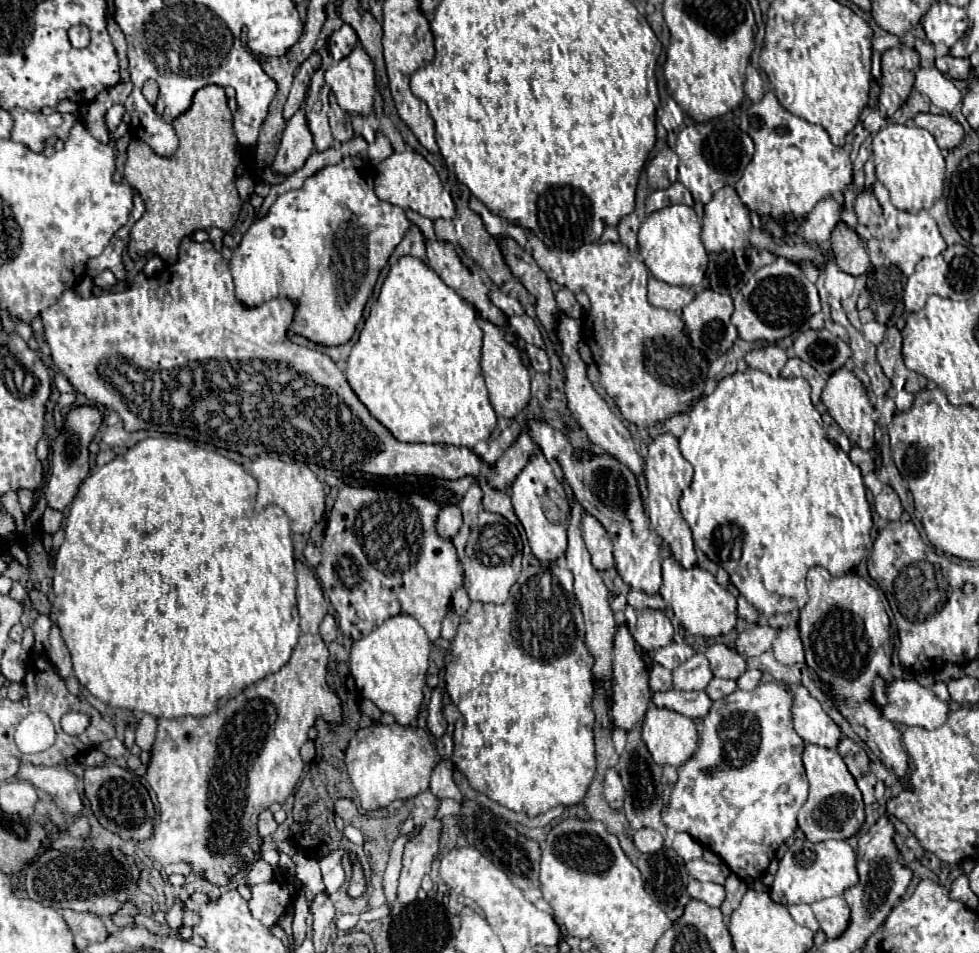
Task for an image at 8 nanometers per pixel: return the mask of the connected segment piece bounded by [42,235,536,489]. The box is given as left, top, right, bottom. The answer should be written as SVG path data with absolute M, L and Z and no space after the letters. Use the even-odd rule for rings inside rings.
M186 235L182 239L182 243L180 243L176 263L164 267L162 271L158 271L152 277L148 277L144 271L140 271L134 277L134 281L124 291L118 291L118 293L116 291L106 291L102 295L92 295L92 297L86 299L86 297L76 295L72 289L68 289L68 291L64 291L64 295L60 297L60 301L56 305L42 311L42 323L44 323L44 335L46 335L46 341L50 345L54 365L68 377L68 381L74 385L76 391L86 395L90 401L116 411L118 417L124 421L126 431L150 429L150 431L160 431L160 433L168 433L168 435L178 435L178 437L184 435L186 439L202 443L206 447L232 449L232 451L238 451L240 455L246 455L246 457L260 455L262 451L278 453L280 457L302 461L302 463L314 463L314 465L326 467L330 471L338 471L338 473L364 471L364 473L384 475L384 477L394 477L394 475L434 475L434 477L442 477L442 479L460 479L464 475L474 475L475 478L484 478L492 487L498 487L498 489L508 487L516 479L516 475L522 471L528 457L534 453L536 447L534 447L534 441L532 441L528 431L522 431L518 435L514 445L510 445L504 451L504 455L498 459L498 463L494 467L486 467L486 464L466 447L422 445L422 443L402 443L402 441L398 441L382 423L378 423L368 413L368 409L354 395L354 391L348 385L344 373L336 367L336 363L326 353L322 353L318 349L310 349L310 347L300 347L300 345L296 345L296 343L292 343L288 339L286 333L290 329L290 323L294 321L296 309L298 309L298 305L294 301L290 301L288 297L276 297L276 299L266 301L266 303L262 303L258 307L248 307L248 305L240 303L236 299L236 295L234 295L234 283L232 283L232 275L230 275L230 269L228 269L228 261L220 255L220 251L214 249L212 241L198 243L190 235Z

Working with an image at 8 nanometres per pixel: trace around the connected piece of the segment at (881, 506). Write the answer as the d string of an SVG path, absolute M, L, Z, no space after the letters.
M884 487L882 493L876 497L874 501L874 509L876 513L884 519L884 521L898 521L900 515L902 515L902 505L900 505L900 499L898 495L894 493L892 487Z

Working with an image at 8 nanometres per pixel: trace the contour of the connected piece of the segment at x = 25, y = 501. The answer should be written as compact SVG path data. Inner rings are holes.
M19 489L17 494L23 513L28 514L34 504L34 492L29 489Z

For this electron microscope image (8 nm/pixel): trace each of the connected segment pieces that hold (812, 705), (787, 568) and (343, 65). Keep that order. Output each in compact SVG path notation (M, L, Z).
M798 687L792 697L794 729L804 739L804 743L816 743L828 749L836 749L842 733L840 727L826 715L822 705L808 693L806 687Z
M748 369L744 373L734 373L724 377L714 393L708 397L702 397L694 409L690 411L690 423L680 437L680 451L686 457L686 461L694 467L694 479L688 491L682 493L680 497L680 509L684 519L688 521L692 535L694 535L694 545L704 551L704 555L714 561L716 565L724 567L730 575L730 581L734 587L740 591L740 595L746 597L748 603L752 603L760 613L764 615L774 615L774 613L788 613L792 609L802 609L808 601L806 593L806 573L810 567L820 565L828 569L832 575L846 575L854 573L859 563L866 557L872 547L870 531L872 529L872 511L866 498L866 487L862 481L860 469L848 459L844 451L838 449L836 443L832 443L826 437L826 431L822 426L821 414L812 405L812 387L808 381L802 377L796 379L784 379L784 377L770 377L768 373L762 373L758 369Z
M360 43L350 55L326 71L326 85L332 89L344 111L360 115L368 115L372 111L376 89L374 65Z

